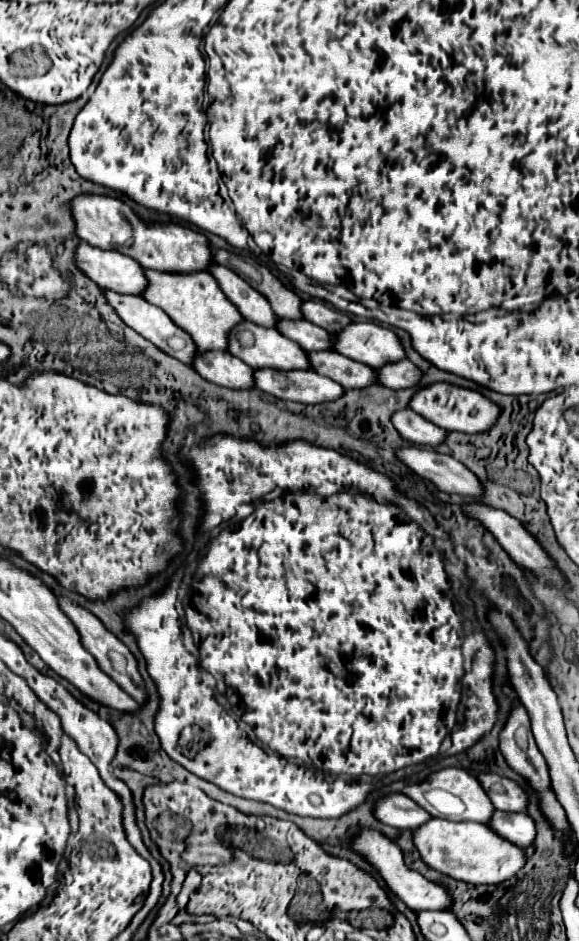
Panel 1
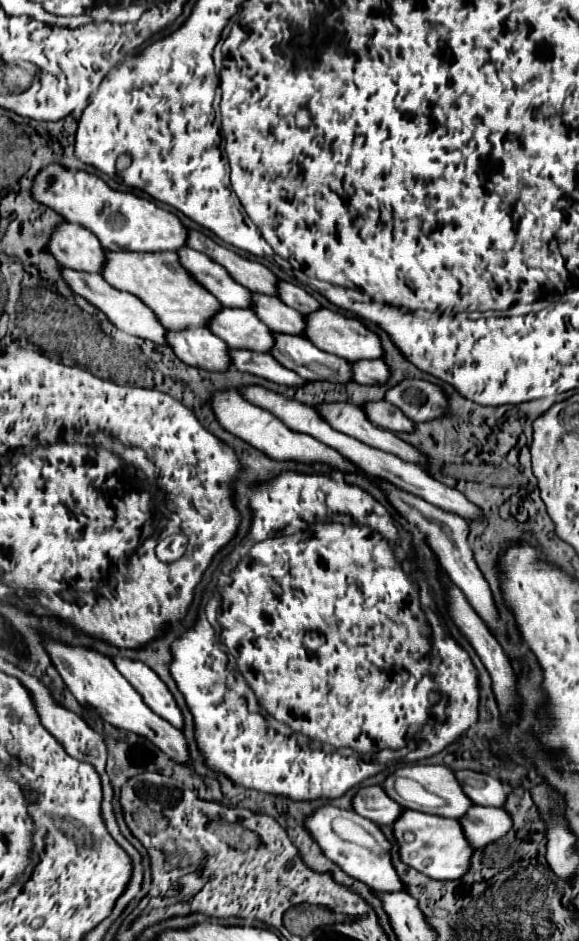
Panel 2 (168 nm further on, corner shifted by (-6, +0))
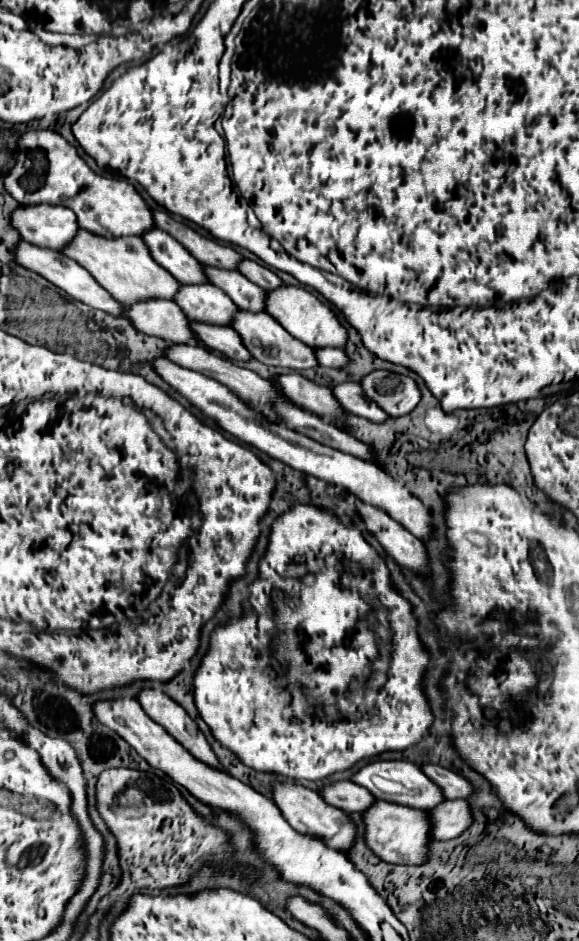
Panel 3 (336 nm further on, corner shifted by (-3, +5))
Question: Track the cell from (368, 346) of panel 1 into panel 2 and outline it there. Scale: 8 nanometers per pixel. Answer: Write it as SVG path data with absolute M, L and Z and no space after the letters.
M317 309L317 313L309 313L307 315L307 339L323 349L325 353L331 353L337 355L337 357L343 357L347 361L359 361L359 359L381 359L383 357L383 349L381 349L381 343L379 343L379 337L369 331L359 319L351 319L351 317L345 317L337 311L331 311L331 309Z

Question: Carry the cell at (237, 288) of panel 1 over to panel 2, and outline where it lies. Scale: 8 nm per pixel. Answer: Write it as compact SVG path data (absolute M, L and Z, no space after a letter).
M179 249L179 261L183 261L183 269L191 273L199 285L203 285L223 307L251 307L251 291L239 285L229 277L229 273L207 255L197 253L195 249Z

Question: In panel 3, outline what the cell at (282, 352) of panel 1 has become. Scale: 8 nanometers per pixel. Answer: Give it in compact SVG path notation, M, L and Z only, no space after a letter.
M212 284L184 286L184 292L180 292L180 300L174 302L180 304L184 312L188 312L190 320L214 326L232 326L234 316L240 310L226 292Z

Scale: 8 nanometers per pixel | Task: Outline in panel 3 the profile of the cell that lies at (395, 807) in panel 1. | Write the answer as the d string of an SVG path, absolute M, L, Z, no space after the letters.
M336 782L322 790L322 798L346 812L364 812L368 810L376 798L372 792L368 792L364 786L358 786L354 782Z

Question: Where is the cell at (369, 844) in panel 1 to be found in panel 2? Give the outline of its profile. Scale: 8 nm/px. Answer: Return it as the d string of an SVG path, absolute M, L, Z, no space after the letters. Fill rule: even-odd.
M323 805L319 807L317 811L313 811L307 819L305 819L305 829L309 831L309 835L313 837L313 841L319 845L319 849L323 851L323 855L333 861L335 865L339 865L347 875L367 883L371 889L377 889L377 891L403 891L403 883L399 881L393 865L391 865L391 859L389 859L389 849L391 849L391 843L385 839L385 835L381 833L381 829L371 823L369 819L365 817L359 817L355 811L345 811L345 809L337 809L333 805ZM335 817L345 817L349 821L353 821L355 825L359 825L367 835L369 839L363 843L363 845L357 845L353 841L347 841L347 839L341 839L331 823Z

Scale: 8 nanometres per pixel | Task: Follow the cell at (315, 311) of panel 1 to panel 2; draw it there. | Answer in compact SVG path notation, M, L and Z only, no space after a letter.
M279 281L279 299L303 315L309 315L321 307L317 299L311 297L303 287L289 281Z

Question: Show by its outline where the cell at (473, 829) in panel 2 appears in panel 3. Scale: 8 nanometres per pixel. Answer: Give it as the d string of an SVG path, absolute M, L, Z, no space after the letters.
M446 800L440 808L432 810L432 818L436 818L436 828L432 830L436 840L458 838L474 822L472 806L466 800Z

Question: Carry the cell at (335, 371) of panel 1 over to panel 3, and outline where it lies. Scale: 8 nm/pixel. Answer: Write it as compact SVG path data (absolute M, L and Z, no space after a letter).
M240 310L240 316L236 316L236 332L240 332L244 344L248 344L248 350L252 352L252 356L266 366L278 366L278 368L298 370L298 372L308 370L308 368L318 368L316 350L312 346L300 342L292 334L288 334L280 326L280 322L274 316L268 316L266 312L252 314L252 312Z

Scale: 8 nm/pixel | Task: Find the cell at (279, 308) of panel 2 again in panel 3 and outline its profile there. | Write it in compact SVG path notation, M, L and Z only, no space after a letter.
M206 266L206 272L210 274L208 280L214 286L224 288L224 292L228 292L228 296L232 296L232 300L236 300L236 304L240 304L242 310L248 310L248 312L266 310L268 292L258 284L250 282L240 272L216 272L216 268L208 268L208 266Z

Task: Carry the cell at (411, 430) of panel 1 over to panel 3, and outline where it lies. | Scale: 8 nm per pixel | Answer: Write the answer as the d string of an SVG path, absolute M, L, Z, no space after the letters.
M356 382L338 384L336 388L332 388L332 392L336 392L336 400L340 400L340 404L344 404L344 410L354 416L366 418L370 422L384 422L390 418L376 402L372 402L364 396L362 386Z

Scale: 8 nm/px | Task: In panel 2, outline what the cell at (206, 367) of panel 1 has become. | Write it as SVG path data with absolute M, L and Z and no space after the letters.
M183 329L183 333L167 331L167 345L183 363L193 367L201 367L207 371L225 371L231 365L227 345L223 345L223 341L219 341L219 337L215 337L209 329Z

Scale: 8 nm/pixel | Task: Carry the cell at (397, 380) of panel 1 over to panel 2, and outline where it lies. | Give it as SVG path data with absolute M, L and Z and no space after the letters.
M367 359L351 363L353 381L363 385L379 385L389 379L389 367L381 359Z

